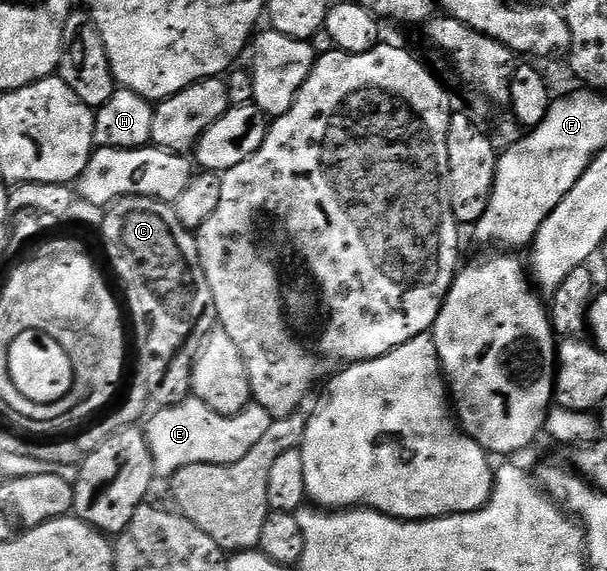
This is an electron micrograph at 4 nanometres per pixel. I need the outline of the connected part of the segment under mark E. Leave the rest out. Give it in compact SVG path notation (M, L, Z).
M187 399L178 405L167 405L157 411L159 413L151 412L145 418L144 432L148 447L152 451L155 474L162 476L163 473L166 479L173 478L174 473L180 471L180 467L188 467L192 463L223 465L224 463L236 463L236 459L244 459L244 455L248 455L248 451L252 451L252 447L256 447L256 442L263 437L264 431L268 431L272 420L270 413L264 411L264 407L253 403L247 405L244 411L231 417L225 417L212 411L212 407L208 407L197 399Z

